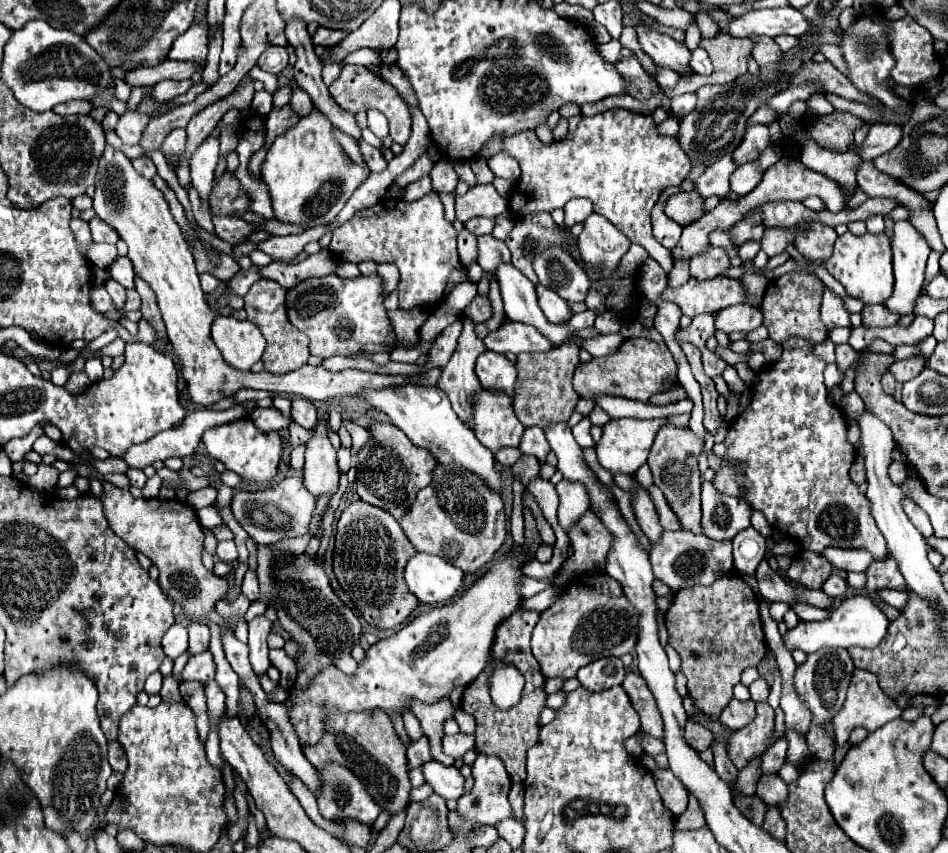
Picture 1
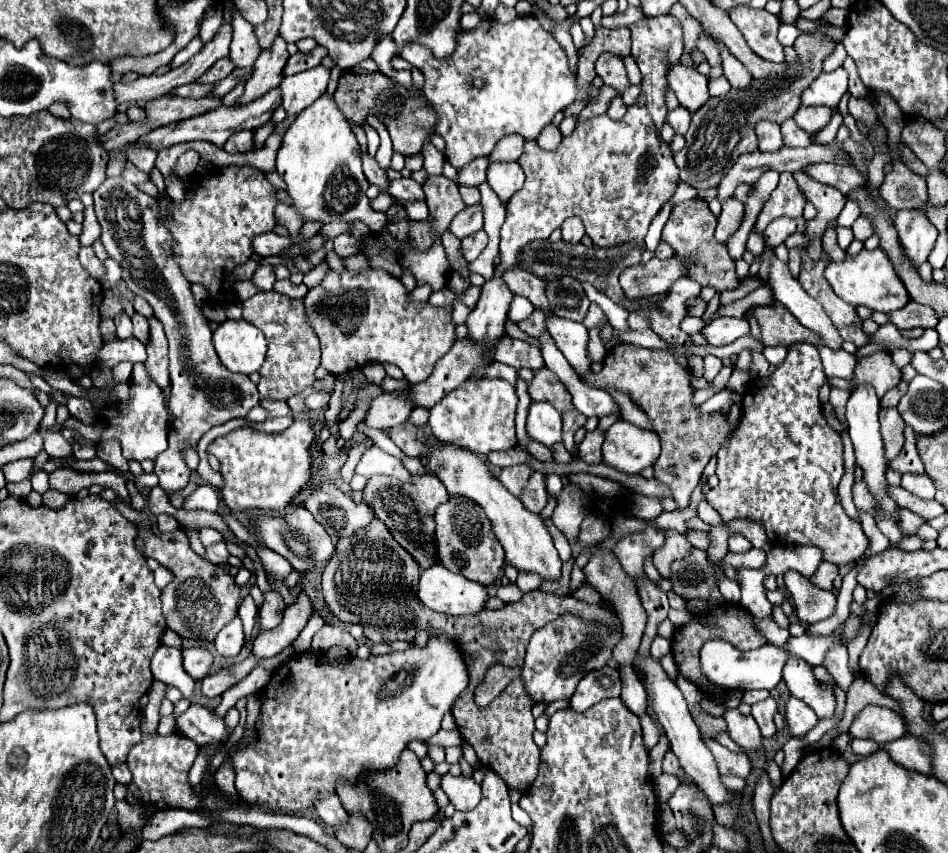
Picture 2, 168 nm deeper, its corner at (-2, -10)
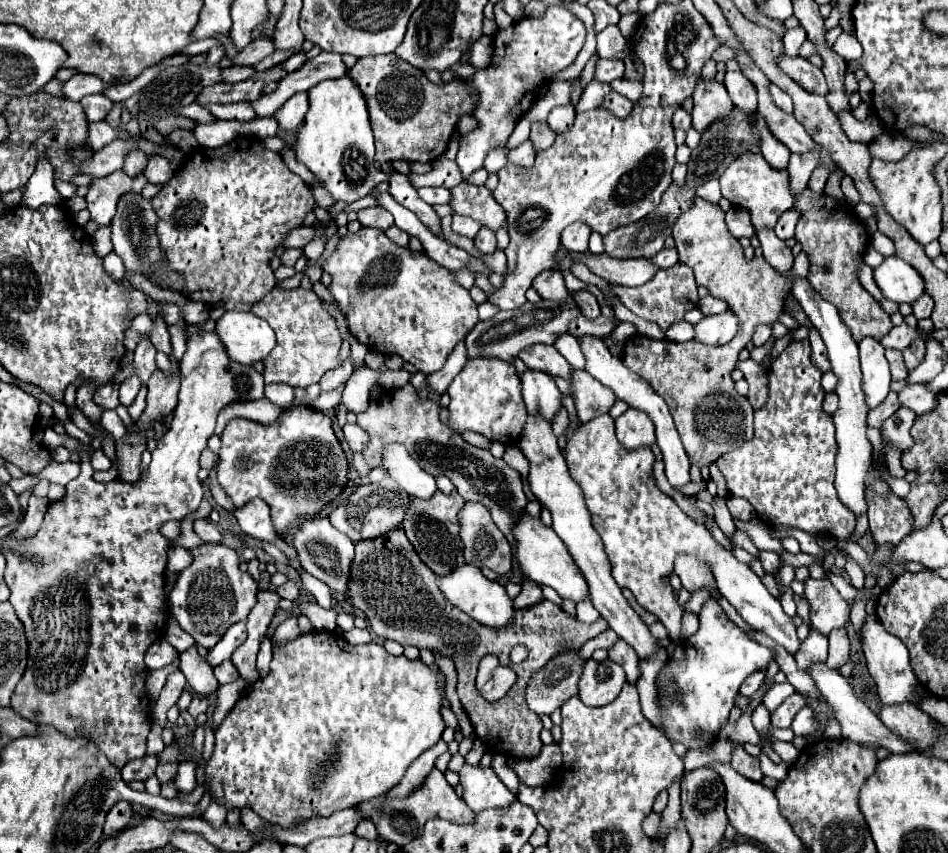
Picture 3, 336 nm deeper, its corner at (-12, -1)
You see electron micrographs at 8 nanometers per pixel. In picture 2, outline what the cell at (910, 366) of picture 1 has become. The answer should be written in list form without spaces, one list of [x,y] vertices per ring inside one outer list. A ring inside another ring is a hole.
[[[900,380],[900,384],[898,384],[896,388],[892,388],[892,390],[886,392],[886,396],[880,400],[880,404],[882,404],[882,406],[896,406],[898,400],[900,400],[906,392],[908,392],[908,382],[906,382],[906,380]]]

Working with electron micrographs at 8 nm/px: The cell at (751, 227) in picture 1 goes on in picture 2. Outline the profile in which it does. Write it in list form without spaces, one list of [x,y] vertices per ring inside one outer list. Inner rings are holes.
[[[782,172],[780,184],[772,192],[770,200],[764,204],[762,212],[758,214],[758,220],[756,220],[756,226],[754,226],[756,234],[764,234],[766,226],[780,216],[800,218],[804,204],[806,204],[806,200],[800,200],[800,188],[798,188],[792,172]]]

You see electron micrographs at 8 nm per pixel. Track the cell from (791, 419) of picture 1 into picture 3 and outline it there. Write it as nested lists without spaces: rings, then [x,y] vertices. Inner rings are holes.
[[[792,341],[770,365],[770,397],[762,411],[754,413],[754,439],[744,443],[738,451],[722,455],[716,465],[726,477],[730,495],[744,497],[750,501],[758,517],[768,525],[792,525],[810,535],[828,533],[836,539],[846,539],[852,535],[856,517],[838,503],[834,491],[834,451],[838,451],[834,439],[834,423],[822,409],[824,391],[820,387],[822,373],[810,361],[810,341]]]

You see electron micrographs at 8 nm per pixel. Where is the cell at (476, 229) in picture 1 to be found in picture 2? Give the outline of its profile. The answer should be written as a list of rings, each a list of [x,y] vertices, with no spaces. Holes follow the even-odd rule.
[[[484,230],[474,232],[472,236],[464,238],[464,240],[462,240],[464,258],[466,258],[468,262],[474,262],[474,260],[480,256],[480,252],[486,248],[486,244],[488,244],[488,234],[486,234]]]

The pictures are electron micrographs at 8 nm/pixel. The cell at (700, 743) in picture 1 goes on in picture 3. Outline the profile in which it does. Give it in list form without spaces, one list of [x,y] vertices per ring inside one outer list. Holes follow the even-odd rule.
[[[742,747],[738,751],[734,751],[734,759],[732,759],[730,765],[732,765],[734,771],[738,771],[740,775],[744,775],[750,781],[762,781],[762,777],[764,777],[758,759],[748,755]]]

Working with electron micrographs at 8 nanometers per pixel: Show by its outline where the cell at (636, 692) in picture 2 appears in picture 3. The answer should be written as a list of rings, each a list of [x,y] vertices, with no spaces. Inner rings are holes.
[[[618,639],[618,641],[608,649],[608,657],[626,671],[628,683],[636,683],[636,679],[638,679],[638,675],[640,675],[638,655],[636,655],[636,651],[634,651],[626,641]]]

